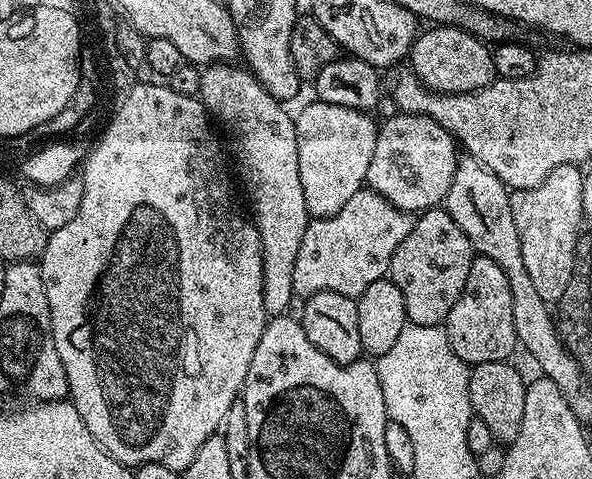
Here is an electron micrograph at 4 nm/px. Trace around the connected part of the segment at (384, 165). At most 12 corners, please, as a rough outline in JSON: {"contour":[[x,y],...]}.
{"contour":[[440,122],[378,130],[366,184],[405,212],[445,201],[459,155]]}

